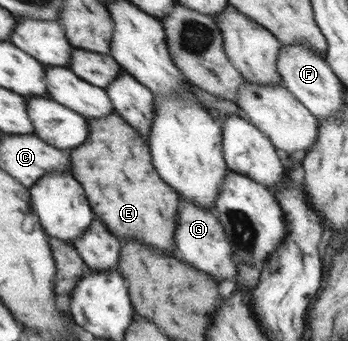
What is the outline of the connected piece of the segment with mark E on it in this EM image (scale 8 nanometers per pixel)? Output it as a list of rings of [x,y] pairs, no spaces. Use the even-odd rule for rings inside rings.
[[[110,113],[104,118],[86,120],[89,127],[87,140],[69,151],[72,165],[70,172],[83,184],[87,200],[96,217],[100,218],[121,242],[132,237],[160,249],[164,255],[178,256],[174,235],[178,229],[182,198],[171,185],[168,185],[168,182],[160,177],[151,157],[150,144],[144,135],[117,113]]]

